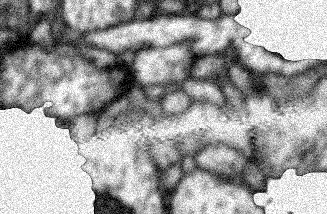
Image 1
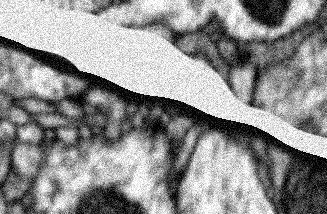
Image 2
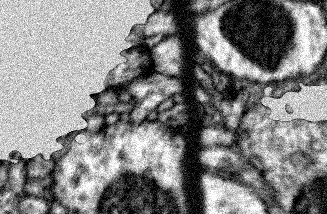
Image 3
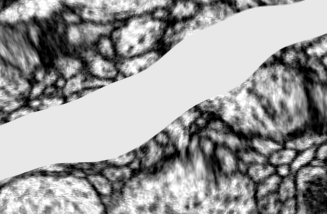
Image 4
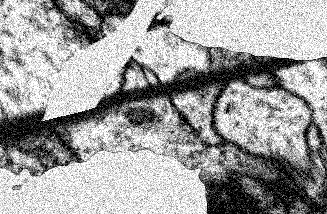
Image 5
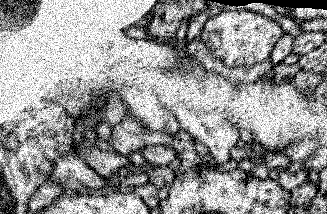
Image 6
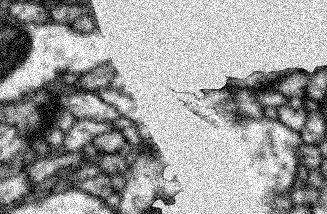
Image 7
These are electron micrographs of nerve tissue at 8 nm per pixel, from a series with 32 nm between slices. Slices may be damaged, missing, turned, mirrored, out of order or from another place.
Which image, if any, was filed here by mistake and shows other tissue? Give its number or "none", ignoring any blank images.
5

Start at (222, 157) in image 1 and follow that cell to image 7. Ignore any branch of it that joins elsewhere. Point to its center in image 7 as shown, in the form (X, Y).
(7, 192)

